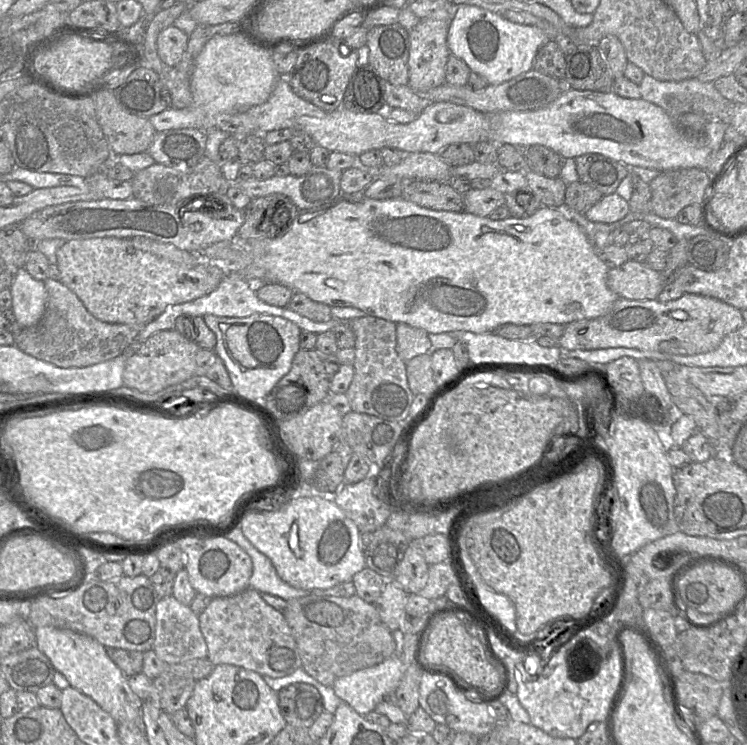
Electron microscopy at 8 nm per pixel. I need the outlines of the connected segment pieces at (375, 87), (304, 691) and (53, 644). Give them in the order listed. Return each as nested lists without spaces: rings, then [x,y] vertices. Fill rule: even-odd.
[[[370,65],[357,67],[346,88],[342,107],[360,113],[377,113],[386,103],[385,82]]]
[[[292,683],[277,692],[286,725],[308,729],[324,711],[318,690],[306,683]]]
[[[51,626],[35,628],[35,645],[50,660],[54,669],[63,674],[70,686],[95,701],[117,723],[136,722],[142,716],[143,701],[131,690],[128,677],[109,658],[106,648],[94,638],[68,629]]]

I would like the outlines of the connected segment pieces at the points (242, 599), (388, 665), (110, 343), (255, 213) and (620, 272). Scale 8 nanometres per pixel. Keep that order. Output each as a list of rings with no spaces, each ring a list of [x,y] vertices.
[[[247,588],[237,595],[211,598],[198,618],[207,645],[207,659],[214,666],[234,665],[272,678],[285,677],[301,667],[297,645],[285,617],[268,605],[258,591]]]
[[[392,655],[375,666],[336,679],[332,689],[342,702],[365,716],[374,711],[384,696],[395,692],[404,668],[401,657]]]
[[[49,278],[43,282],[48,293],[43,317],[35,326],[13,333],[14,345],[38,360],[48,362],[59,368],[84,368],[106,362],[120,356],[137,338],[141,327],[143,327],[102,322],[91,315],[80,299],[65,285]]]
[[[270,194],[252,199],[244,212],[245,221],[237,232],[237,238],[247,241],[282,237],[300,211],[286,196]]]
[[[628,260],[608,270],[607,285],[619,298],[656,300],[663,289],[663,271],[658,272],[646,263]]]

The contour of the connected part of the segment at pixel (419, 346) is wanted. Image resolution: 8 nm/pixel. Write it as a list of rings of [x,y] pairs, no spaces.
[[[403,322],[396,323],[396,339],[396,351],[405,362],[418,355],[426,354],[431,349],[427,331]]]

